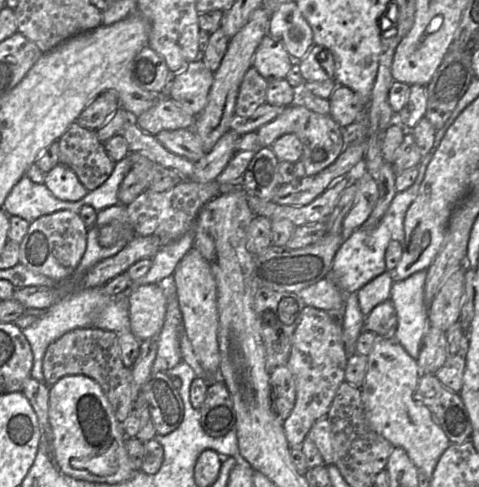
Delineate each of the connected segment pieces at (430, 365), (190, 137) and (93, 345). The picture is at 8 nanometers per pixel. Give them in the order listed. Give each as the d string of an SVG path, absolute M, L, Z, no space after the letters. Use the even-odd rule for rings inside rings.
M428 326L416 360L419 376L435 374L444 365L448 356L446 332Z
M193 129L163 130L156 139L170 152L197 163L206 153Z
M76 328L51 343L43 357L44 384L51 387L61 378L69 375L84 375L101 387L108 399L114 416L123 423L134 408L132 399L132 374L124 367L118 344L118 334L99 328Z

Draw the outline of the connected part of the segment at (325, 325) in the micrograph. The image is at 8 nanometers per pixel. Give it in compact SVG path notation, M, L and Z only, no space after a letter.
M311 306L304 307L286 364L296 389L294 408L283 422L290 448L301 448L314 423L327 416L339 386L345 382L347 360L342 323L326 311Z

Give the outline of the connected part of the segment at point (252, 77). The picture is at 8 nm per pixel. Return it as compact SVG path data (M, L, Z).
M251 66L244 75L236 99L234 114L236 120L247 118L266 103L268 82Z

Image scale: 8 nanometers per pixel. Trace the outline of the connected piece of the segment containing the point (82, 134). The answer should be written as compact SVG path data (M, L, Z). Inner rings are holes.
M74 122L57 142L60 164L72 169L88 191L101 186L113 172L116 162L106 153L95 130Z

